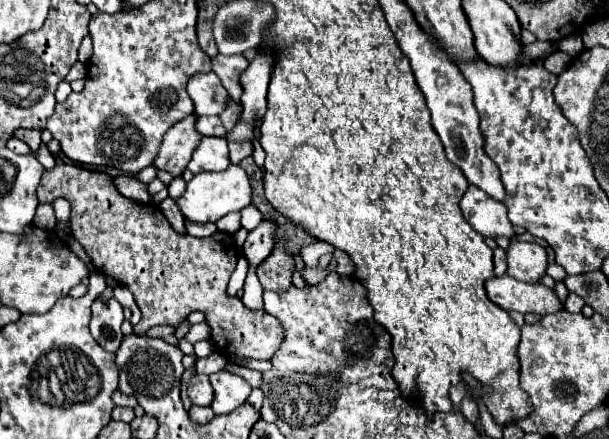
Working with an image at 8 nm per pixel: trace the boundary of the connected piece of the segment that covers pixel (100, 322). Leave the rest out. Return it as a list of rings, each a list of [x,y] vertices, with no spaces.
[[[118,300],[110,302],[94,302],[92,304],[92,320],[90,320],[90,334],[94,340],[108,352],[118,352],[124,334],[120,330],[124,322],[122,306]]]

